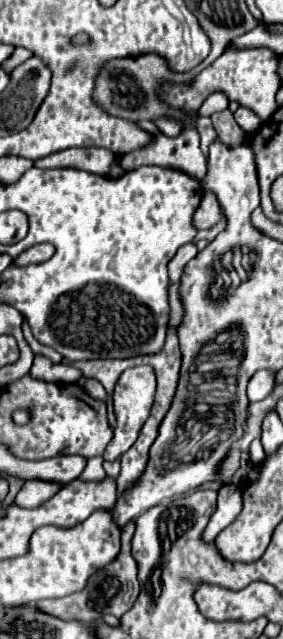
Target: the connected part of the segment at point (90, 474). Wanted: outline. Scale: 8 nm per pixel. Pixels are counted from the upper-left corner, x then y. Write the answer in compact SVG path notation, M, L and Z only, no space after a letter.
M103 457L89 459L85 471L81 473L81 479L83 481L101 481L101 479L105 479L105 471L103 471L101 463L103 463Z

